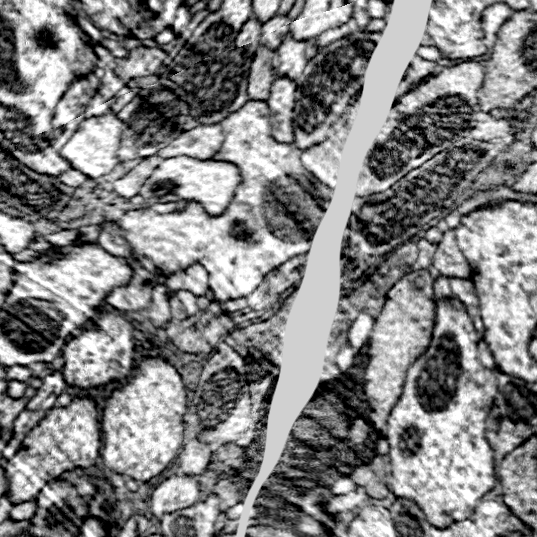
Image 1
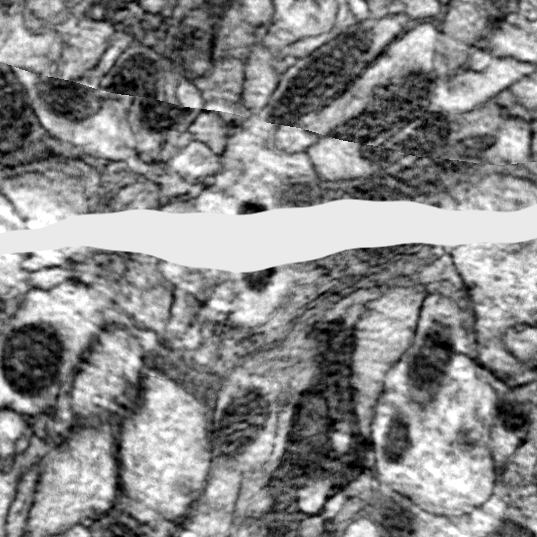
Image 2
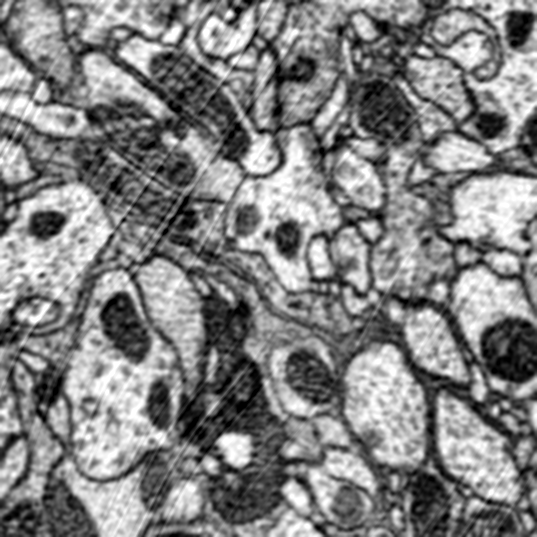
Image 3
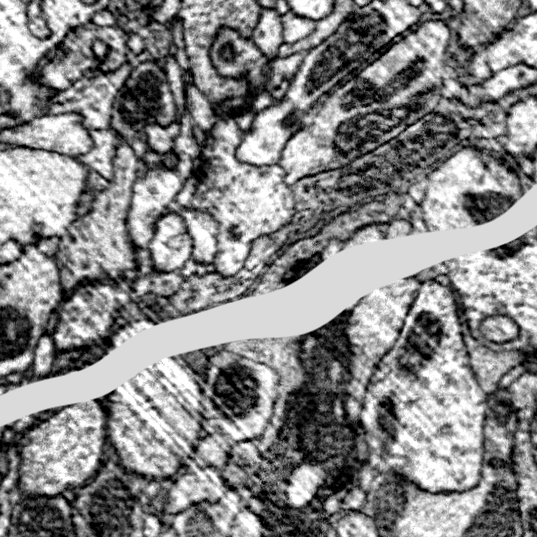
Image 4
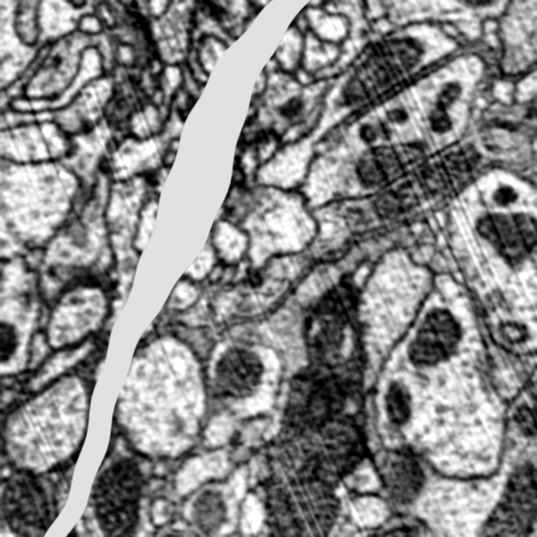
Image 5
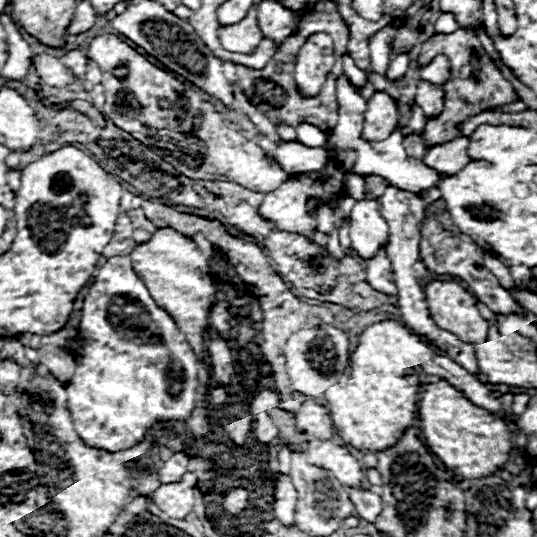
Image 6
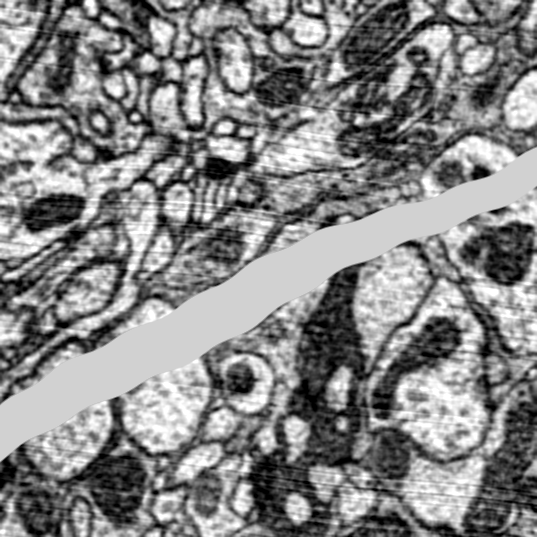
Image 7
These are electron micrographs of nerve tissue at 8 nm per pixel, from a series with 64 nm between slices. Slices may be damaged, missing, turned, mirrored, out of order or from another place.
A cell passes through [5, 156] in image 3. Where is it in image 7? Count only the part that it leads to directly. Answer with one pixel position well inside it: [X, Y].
[525, 107]

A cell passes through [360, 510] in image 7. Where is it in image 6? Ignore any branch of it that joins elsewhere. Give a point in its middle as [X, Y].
[175, 501]

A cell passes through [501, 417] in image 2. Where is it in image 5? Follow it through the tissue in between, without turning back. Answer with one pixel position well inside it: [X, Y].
[473, 521]

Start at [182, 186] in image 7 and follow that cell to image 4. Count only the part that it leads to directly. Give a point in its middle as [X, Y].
[171, 250]

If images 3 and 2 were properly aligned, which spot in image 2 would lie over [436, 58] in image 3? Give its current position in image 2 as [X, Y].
[83, 16]

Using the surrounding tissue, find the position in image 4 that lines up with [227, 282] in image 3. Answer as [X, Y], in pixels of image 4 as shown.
[299, 262]

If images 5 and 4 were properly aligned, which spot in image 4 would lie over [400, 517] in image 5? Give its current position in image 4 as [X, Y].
[387, 527]

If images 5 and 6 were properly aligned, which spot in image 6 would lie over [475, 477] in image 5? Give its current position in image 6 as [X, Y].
[102, 457]

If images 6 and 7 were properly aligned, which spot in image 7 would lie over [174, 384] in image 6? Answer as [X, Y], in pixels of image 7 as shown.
[386, 409]

